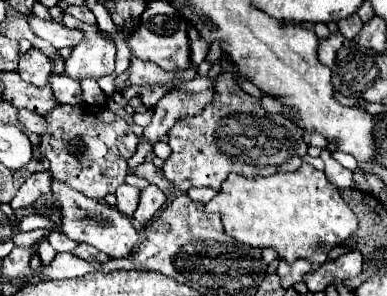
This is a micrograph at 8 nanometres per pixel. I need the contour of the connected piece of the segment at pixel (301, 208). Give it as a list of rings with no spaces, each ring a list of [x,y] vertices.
[[[310,164],[272,176],[244,178],[230,174],[220,192],[206,204],[206,212],[220,212],[226,234],[238,242],[256,248],[276,248],[286,262],[306,258],[314,268],[326,262],[328,252],[348,240],[358,228],[358,218],[342,200],[338,188]]]

